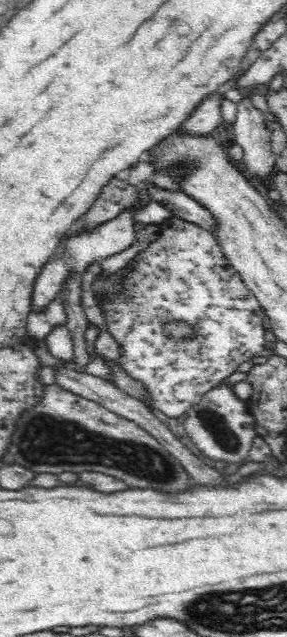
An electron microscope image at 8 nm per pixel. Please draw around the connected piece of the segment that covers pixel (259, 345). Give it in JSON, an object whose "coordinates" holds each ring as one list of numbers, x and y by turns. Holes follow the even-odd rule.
{"coordinates":[[173,217,165,222,160,229,159,237,154,242,151,242,144,250,139,252,139,265,134,265,133,277,129,277,129,293,131,297,129,300,123,300,120,297,118,300,111,300,104,303,105,308,104,319,107,324,108,332,111,337,117,341,121,347,121,355,116,359,119,367,123,367,123,371,127,372,131,378,143,382,143,388,147,390,147,398,149,398,148,407,165,413,167,417,181,417,191,409,191,405,200,403,202,396,218,387,225,378,237,372,238,367,251,360,251,357,263,355,267,351,267,341,265,340,265,333,267,328,262,327,263,312,260,311,260,305,257,303,255,296,247,287,244,287,240,281,239,275,232,269,231,264,223,257,223,251,220,251,211,231,208,231,204,226,196,223,185,221,179,217],[171,321,186,321,194,330,193,336,187,339,171,339,164,333,164,325]]}

